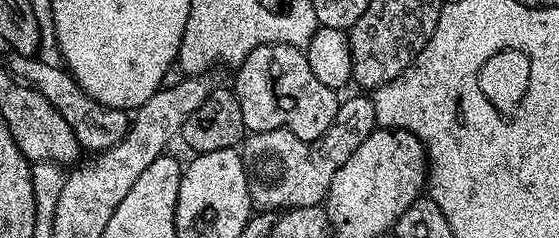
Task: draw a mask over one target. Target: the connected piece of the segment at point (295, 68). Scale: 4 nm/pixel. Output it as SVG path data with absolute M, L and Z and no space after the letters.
M286 42L258 46L237 67L232 83L244 112L247 131L290 130L300 140L316 140L332 124L340 105L339 95L328 84L320 84L299 47Z

